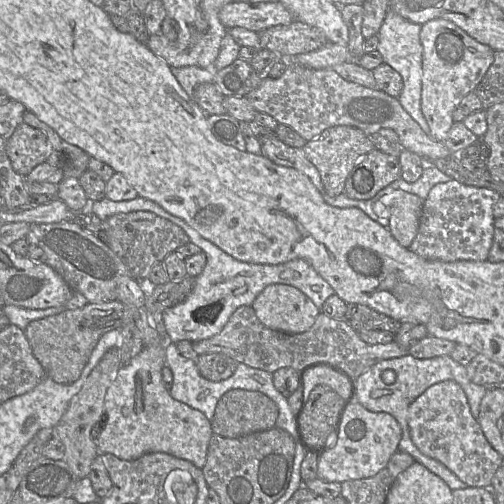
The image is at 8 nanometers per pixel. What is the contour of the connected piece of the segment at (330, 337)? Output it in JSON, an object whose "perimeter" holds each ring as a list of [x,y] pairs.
{"perimeter":[[[240,306],[215,336],[192,342],[197,355],[222,353],[238,363],[270,373],[284,367],[302,372],[305,368],[326,364],[343,373],[352,381],[376,363],[408,354],[395,340],[388,344],[370,345],[364,342],[345,319],[333,319],[320,313],[312,327],[299,334],[287,334],[266,327],[256,316],[252,306]]]}

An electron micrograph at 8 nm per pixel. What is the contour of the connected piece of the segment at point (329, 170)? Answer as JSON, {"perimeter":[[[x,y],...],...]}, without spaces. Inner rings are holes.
{"perimeter":[[[344,125],[326,129],[303,147],[307,159],[318,169],[324,189],[330,196],[338,196],[345,191],[347,177],[354,166],[375,149],[370,136],[358,128]]]}

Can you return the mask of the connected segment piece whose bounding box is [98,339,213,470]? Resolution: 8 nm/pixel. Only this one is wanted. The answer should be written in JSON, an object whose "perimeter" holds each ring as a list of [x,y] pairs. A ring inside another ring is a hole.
{"perimeter":[[[165,342],[160,345],[144,346],[125,366],[121,366],[105,396],[105,427],[98,439],[101,454],[113,454],[122,460],[136,460],[148,453],[167,453],[193,463],[197,468],[204,467],[208,445],[213,435],[210,421],[197,409],[175,400],[164,386],[162,369],[166,364]]]}

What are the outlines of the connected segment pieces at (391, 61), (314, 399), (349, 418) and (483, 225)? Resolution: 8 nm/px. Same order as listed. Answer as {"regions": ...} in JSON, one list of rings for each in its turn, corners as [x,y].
{"regions":[[[[389,10],[378,32],[377,50],[382,55],[384,63],[390,65],[402,77],[403,90],[398,98],[400,104],[422,130],[430,135],[429,125],[421,110],[423,48],[420,42],[420,30],[421,25],[410,22]]],[[[327,385],[316,386],[299,416],[301,442],[311,449],[321,449],[333,432],[344,399]]],[[[351,399],[342,417],[336,445],[319,456],[317,478],[324,482],[338,483],[370,478],[381,471],[398,451],[401,437],[402,429],[392,415],[371,412]]],[[[454,179],[436,184],[424,200],[419,229],[409,249],[427,260],[486,261],[494,242],[493,207],[501,197],[492,189],[468,186]]]]}

